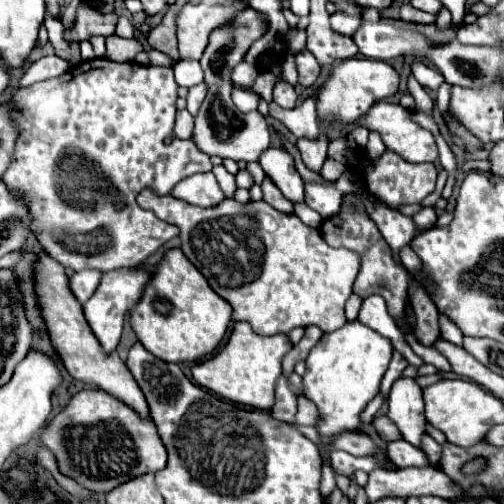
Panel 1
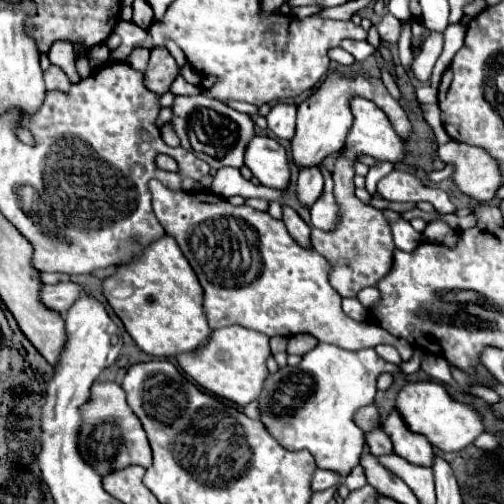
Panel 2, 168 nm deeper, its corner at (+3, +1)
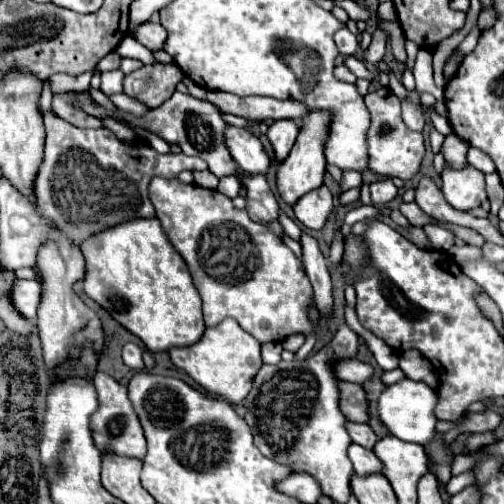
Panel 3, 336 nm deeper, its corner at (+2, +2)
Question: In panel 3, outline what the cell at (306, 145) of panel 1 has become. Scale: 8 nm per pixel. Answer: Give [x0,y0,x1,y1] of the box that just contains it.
[294,187,334,231]

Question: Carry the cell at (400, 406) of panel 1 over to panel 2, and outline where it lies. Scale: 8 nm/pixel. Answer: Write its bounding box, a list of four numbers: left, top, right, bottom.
[383,408,433,466]

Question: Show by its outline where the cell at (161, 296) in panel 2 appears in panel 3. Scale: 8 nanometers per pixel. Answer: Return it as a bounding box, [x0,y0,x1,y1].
[80,217,206,353]

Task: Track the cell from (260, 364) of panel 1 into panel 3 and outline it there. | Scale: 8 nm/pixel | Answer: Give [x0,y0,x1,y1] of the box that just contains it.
[168,317,262,405]

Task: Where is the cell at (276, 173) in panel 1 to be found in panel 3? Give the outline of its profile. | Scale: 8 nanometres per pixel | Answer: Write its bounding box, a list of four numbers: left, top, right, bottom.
[224,125,270,173]

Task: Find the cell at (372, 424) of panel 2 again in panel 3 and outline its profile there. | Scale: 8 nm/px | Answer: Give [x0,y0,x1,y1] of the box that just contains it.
[338,383,368,423]

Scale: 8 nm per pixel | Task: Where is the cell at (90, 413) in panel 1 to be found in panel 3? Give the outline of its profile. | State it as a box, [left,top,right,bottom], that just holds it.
[90,373,146,459]

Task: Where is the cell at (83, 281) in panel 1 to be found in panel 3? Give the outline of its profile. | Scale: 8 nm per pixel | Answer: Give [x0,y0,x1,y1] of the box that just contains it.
[10,279,40,319]

